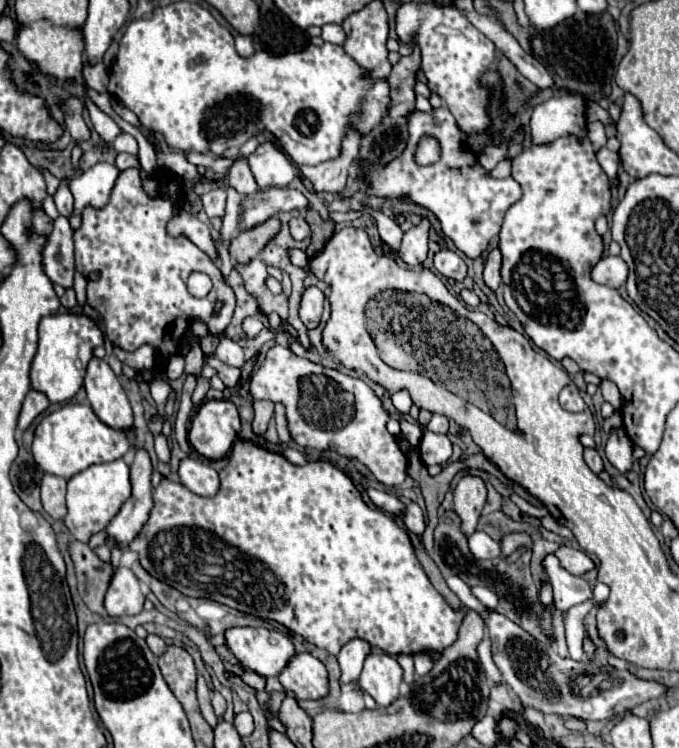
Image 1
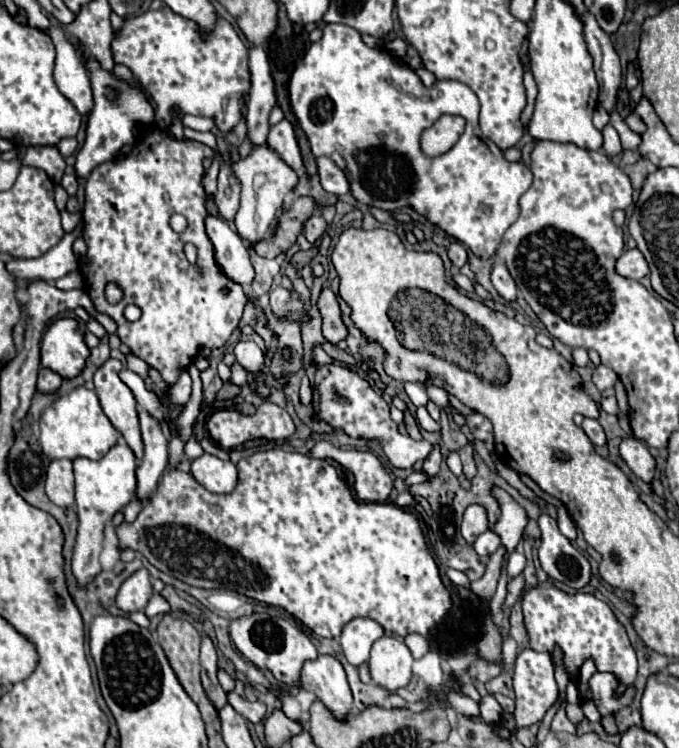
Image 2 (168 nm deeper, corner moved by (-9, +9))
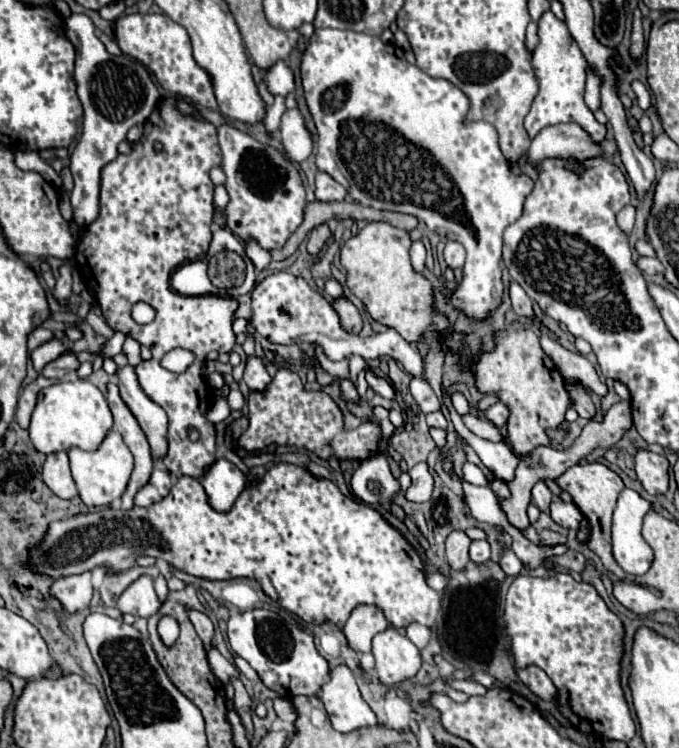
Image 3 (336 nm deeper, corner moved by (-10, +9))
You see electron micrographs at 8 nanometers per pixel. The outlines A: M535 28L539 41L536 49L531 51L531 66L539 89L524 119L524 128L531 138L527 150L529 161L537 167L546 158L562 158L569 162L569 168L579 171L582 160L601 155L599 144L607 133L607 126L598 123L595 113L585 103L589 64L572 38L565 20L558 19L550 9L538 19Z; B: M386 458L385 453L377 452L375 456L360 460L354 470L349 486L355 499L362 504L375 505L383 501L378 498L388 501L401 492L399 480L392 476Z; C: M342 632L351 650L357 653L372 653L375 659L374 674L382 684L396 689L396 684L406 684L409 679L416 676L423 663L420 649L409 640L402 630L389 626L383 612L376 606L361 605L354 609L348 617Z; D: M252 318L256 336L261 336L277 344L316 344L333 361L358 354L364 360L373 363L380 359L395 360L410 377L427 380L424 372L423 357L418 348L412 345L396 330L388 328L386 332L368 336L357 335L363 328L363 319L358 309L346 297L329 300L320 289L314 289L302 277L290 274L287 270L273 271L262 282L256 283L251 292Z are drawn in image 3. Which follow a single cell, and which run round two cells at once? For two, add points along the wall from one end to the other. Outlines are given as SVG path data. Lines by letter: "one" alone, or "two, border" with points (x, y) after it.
A: two, border (531, 139), (544, 127), (573, 122), (598, 145)
B: one
C: two, border (389, 627), (380, 631), (371, 640), (371, 652)
D: two, border (331, 300), (331, 305), (338, 316), (341, 327), (349, 333), (357, 333)

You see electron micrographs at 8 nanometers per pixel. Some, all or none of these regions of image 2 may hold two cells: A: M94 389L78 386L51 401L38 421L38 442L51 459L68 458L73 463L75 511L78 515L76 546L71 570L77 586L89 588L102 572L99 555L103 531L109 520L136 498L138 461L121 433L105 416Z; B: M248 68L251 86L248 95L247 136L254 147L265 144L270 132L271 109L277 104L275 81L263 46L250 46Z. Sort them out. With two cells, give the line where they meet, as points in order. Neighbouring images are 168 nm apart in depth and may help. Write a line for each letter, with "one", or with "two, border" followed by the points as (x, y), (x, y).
A: two, border (120, 437), (99, 459), (79, 456), (72, 461)
B: one

